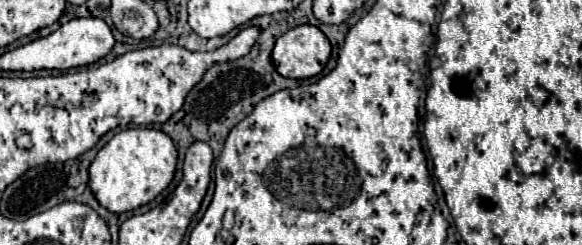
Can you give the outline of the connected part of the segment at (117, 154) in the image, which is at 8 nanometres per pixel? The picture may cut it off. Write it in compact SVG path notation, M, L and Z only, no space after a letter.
M138 127L114 135L96 155L90 165L90 187L106 209L124 213L138 209L158 197L174 179L178 149L172 139L158 129Z

